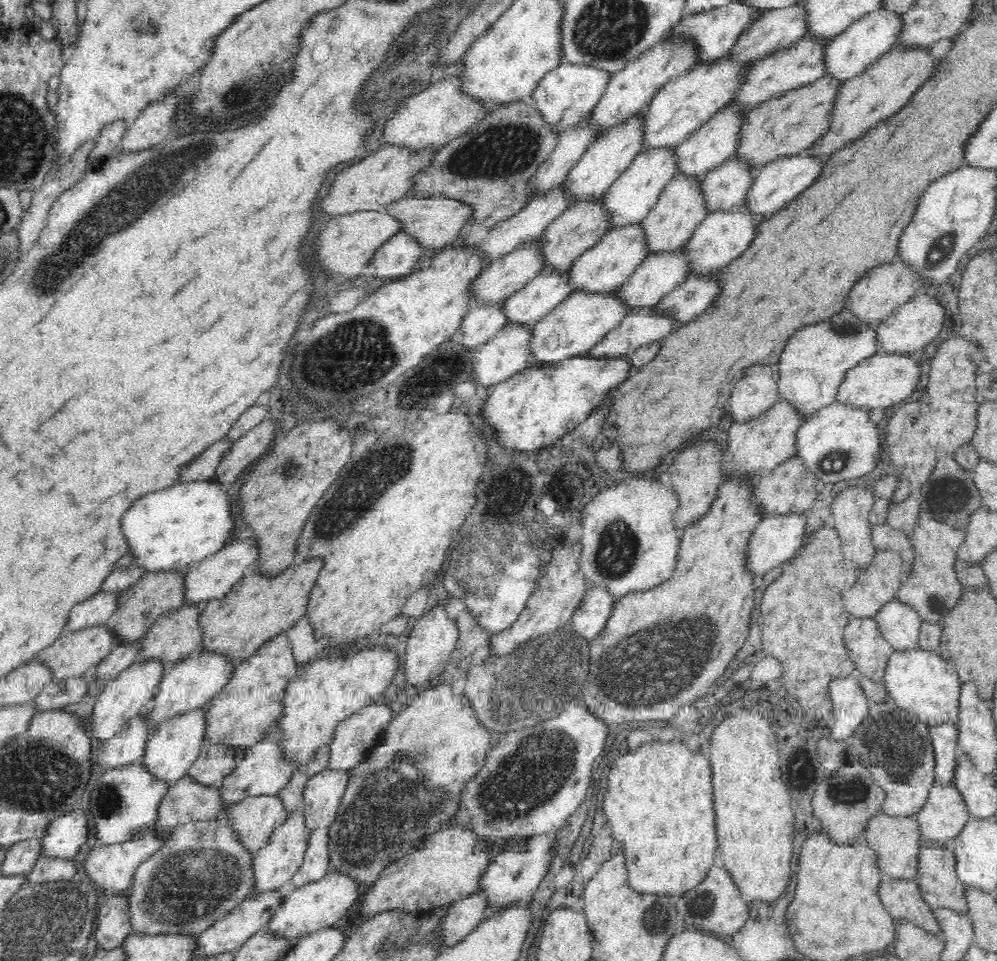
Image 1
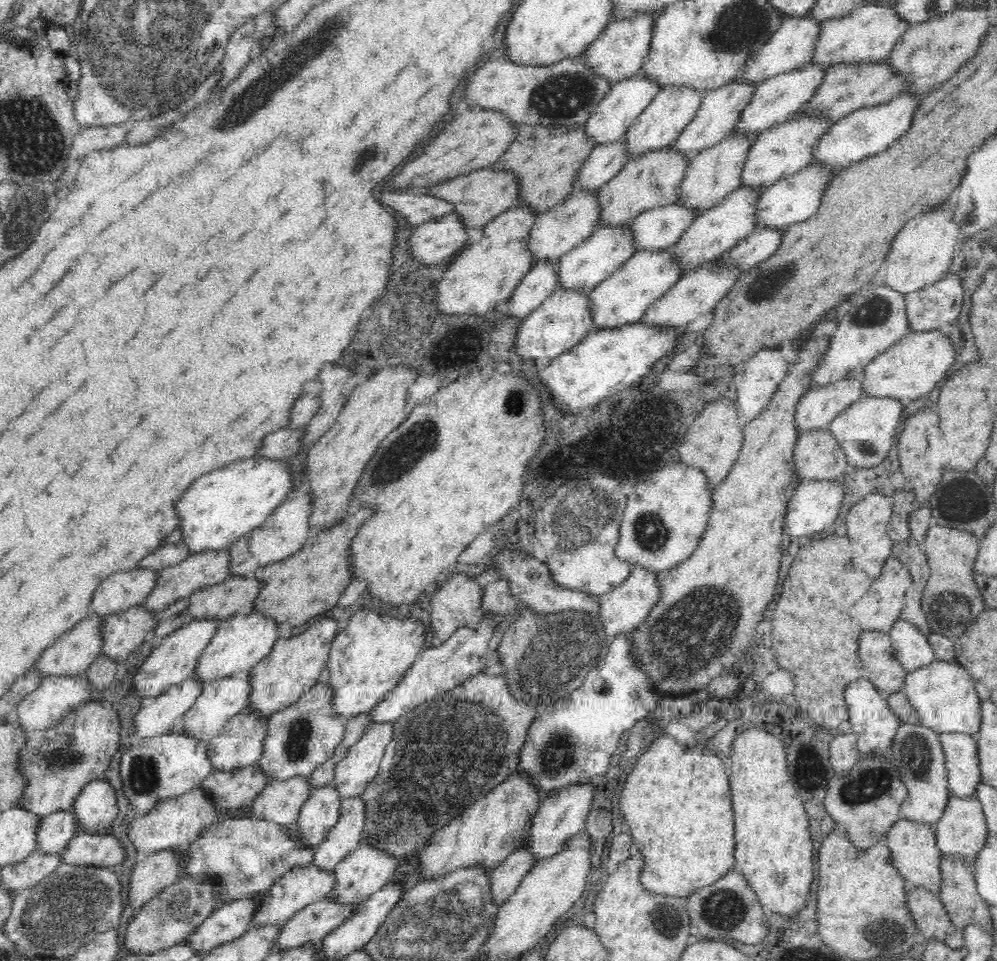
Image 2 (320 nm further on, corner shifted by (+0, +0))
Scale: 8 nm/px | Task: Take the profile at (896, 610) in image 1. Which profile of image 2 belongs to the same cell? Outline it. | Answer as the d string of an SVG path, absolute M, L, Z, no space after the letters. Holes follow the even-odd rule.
M898 618L888 634L893 654L907 672L936 660L926 633L916 623Z

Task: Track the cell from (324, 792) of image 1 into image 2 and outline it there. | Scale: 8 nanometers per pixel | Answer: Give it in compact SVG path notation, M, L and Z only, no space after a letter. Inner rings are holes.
M392 724L368 725L360 740L350 746L346 756L335 764L330 786L334 786L342 800L362 794L370 779L374 778L392 735Z

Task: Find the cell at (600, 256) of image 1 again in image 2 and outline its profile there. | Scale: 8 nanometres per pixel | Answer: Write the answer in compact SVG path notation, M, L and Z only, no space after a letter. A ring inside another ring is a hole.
M676 204L641 212L628 225L635 252L671 248L692 224L694 217L696 214Z

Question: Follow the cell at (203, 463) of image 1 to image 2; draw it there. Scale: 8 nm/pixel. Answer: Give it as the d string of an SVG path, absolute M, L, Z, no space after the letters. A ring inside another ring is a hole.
M301 429L276 430L272 434L266 434L260 440L260 448L256 452L256 458L262 458L262 460L287 460L290 456L296 456L303 448L297 442L300 435Z

